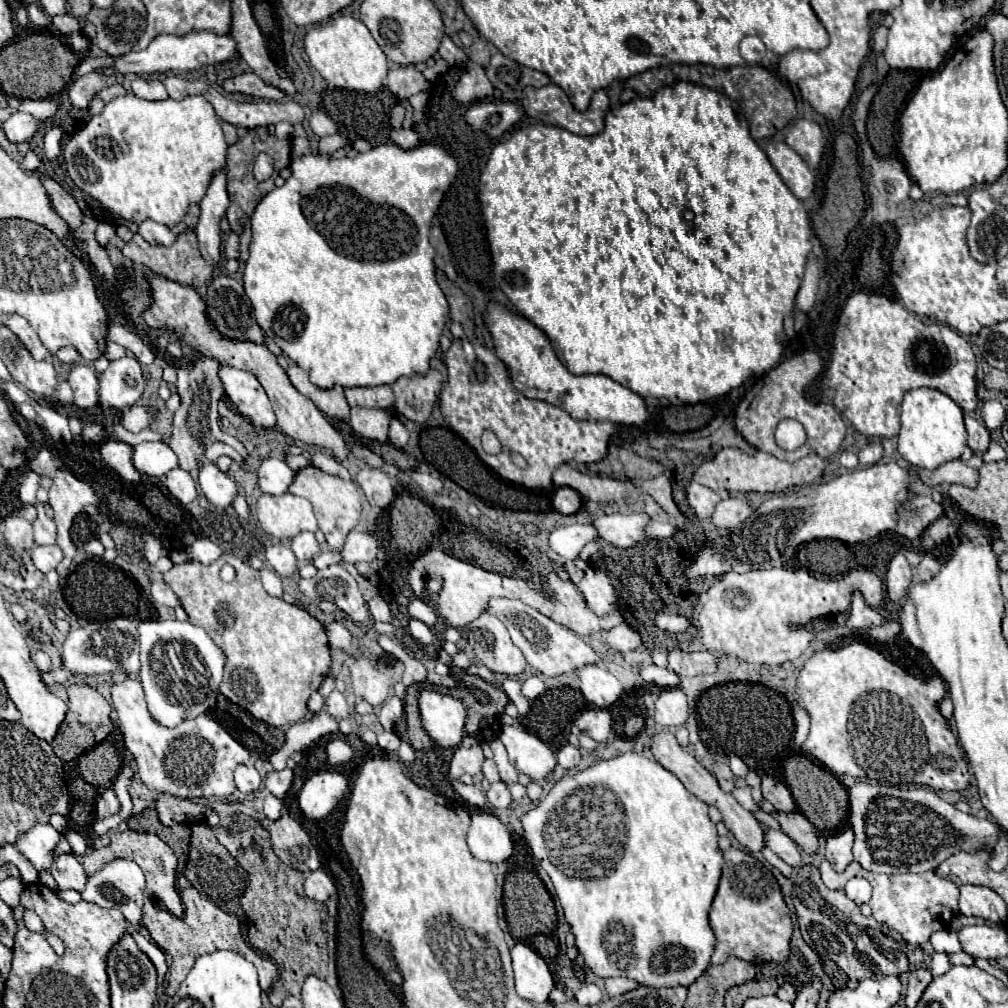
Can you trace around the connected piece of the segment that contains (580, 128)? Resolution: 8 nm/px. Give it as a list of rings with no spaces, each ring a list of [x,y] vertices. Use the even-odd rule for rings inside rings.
[[[548,84],[544,88],[532,88],[532,86],[528,86],[522,94],[524,94],[522,96],[522,108],[524,108],[524,112],[530,118],[536,118],[536,120],[540,120],[544,124],[550,122],[552,126],[560,126],[560,128],[566,128],[566,130],[570,130],[574,134],[582,134],[582,136],[598,134],[600,130],[604,130],[604,116],[606,116],[608,106],[610,106],[610,98],[608,98],[606,90],[598,90],[592,96],[592,104],[590,104],[590,108],[584,114],[572,108],[570,98],[556,84]]]

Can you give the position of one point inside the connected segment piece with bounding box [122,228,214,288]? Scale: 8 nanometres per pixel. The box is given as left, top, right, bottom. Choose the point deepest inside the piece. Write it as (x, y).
(182, 262)

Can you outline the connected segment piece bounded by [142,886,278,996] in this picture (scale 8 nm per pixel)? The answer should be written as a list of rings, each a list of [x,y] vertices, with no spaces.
[[[194,886],[180,890],[180,898],[184,904],[182,918],[174,916],[166,908],[158,908],[151,901],[144,904],[142,914],[142,926],[150,932],[152,940],[162,948],[162,952],[172,958],[172,966],[170,966],[170,974],[168,974],[168,986],[166,986],[166,992],[170,996],[176,994],[178,986],[188,976],[196,958],[202,954],[208,954],[208,952],[216,952],[216,950],[232,950],[232,952],[244,956],[248,962],[254,962],[254,966],[258,968],[262,990],[268,990],[276,982],[276,978],[278,978],[276,964],[272,960],[256,954],[250,946],[247,946],[248,943],[240,934],[240,920],[234,914],[228,914],[228,912],[220,910],[218,906],[214,906]]]

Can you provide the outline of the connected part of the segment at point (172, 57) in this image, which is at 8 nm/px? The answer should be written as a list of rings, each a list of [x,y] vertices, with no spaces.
[[[192,30],[184,36],[172,36],[172,34],[160,34],[156,36],[150,46],[142,52],[128,52],[122,58],[116,60],[112,68],[102,68],[102,74],[154,74],[154,72],[168,72],[168,70],[194,70],[218,62],[230,62],[236,54],[236,40],[232,34],[216,34],[210,30]]]

